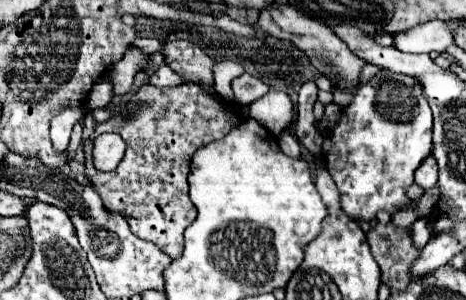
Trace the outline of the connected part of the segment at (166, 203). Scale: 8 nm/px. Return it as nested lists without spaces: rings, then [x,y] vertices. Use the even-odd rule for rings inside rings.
[[[189,81],[169,89],[141,87],[127,103],[127,111],[131,113],[129,117],[113,117],[97,123],[83,147],[85,175],[99,195],[103,195],[107,209],[119,211],[139,239],[147,239],[171,259],[179,259],[183,255],[183,231],[197,217],[187,185],[191,157],[199,147],[223,139],[233,127],[241,125],[243,113]],[[101,133],[119,133],[127,143],[123,161],[109,173],[93,165],[93,139]]]

